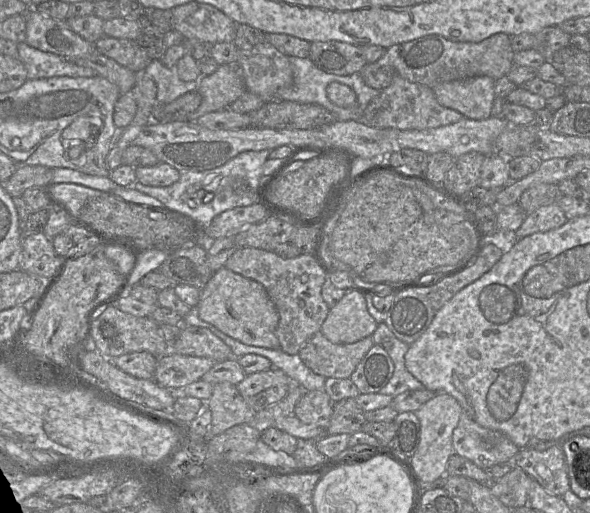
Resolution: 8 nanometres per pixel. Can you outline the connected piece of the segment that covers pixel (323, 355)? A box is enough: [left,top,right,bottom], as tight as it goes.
[299,332,374,379]

